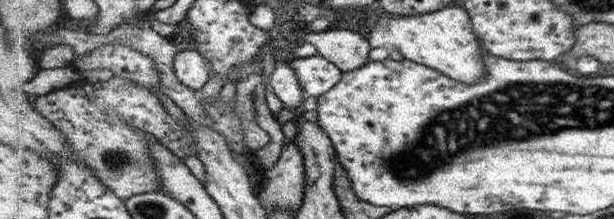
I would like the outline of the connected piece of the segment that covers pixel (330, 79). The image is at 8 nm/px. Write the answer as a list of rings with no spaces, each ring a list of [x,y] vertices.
[[[320,54],[312,57],[294,58],[292,66],[306,97],[323,95],[338,84],[343,76],[343,72],[336,64],[326,60]]]

